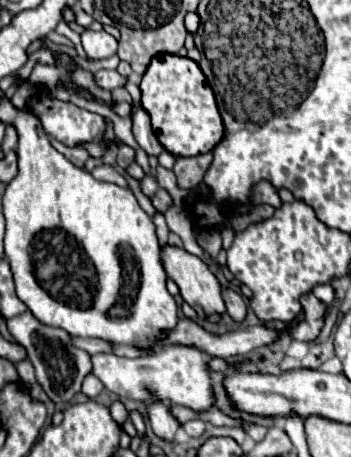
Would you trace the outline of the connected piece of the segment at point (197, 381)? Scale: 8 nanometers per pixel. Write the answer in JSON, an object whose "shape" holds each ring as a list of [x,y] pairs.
{"shape":[[[161,348],[151,356],[139,358],[119,358],[115,354],[97,354],[91,356],[92,374],[97,376],[103,386],[117,396],[133,398],[141,402],[171,402],[185,406],[197,414],[209,412],[215,408],[215,392],[211,386],[211,374],[205,362],[205,356],[199,348]]]}

